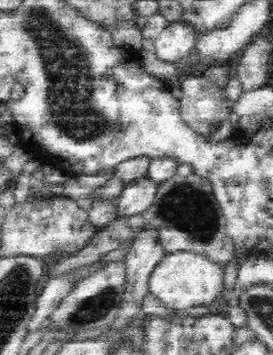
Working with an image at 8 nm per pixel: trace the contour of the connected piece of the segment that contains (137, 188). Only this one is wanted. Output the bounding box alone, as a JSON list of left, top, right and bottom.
[114,176,156,216]

